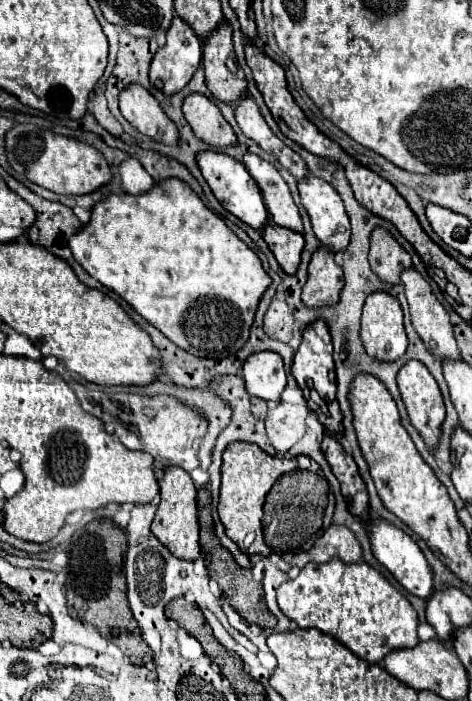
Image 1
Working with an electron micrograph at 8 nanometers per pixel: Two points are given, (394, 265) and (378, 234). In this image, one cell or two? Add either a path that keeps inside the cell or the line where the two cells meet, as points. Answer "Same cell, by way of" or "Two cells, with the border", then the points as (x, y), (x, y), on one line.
Same cell, by way of (388, 262)

